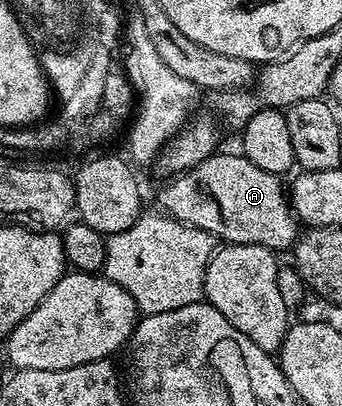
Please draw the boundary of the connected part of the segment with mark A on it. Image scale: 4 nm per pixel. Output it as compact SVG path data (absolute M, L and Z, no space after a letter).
M217 151L189 172L173 175L169 180L172 181L160 192L159 207L164 215L173 216L175 220L181 220L183 224L189 224L198 230L206 230L225 245L253 244L281 250L280 248L291 249L298 239L296 213L292 210L285 185L284 188L280 185L281 177L275 176L273 172L258 170L258 166L254 166L254 162L247 160L243 154L236 153L235 156L232 152Z

